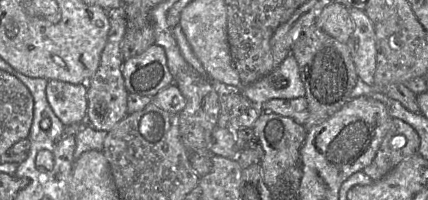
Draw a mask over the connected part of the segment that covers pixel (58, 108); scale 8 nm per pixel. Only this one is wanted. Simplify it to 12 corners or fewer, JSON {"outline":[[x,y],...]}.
{"outline":[[48,80],[46,98],[65,126],[86,122],[85,84]]}

